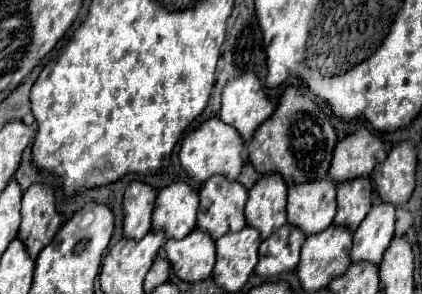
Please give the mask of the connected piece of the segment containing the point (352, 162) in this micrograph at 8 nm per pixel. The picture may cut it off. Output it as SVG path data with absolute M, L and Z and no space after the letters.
M361 128L353 136L347 136L341 142L337 142L329 178L335 184L341 184L347 180L369 176L375 164L385 160L385 156L387 156L385 142L381 142L369 130Z

